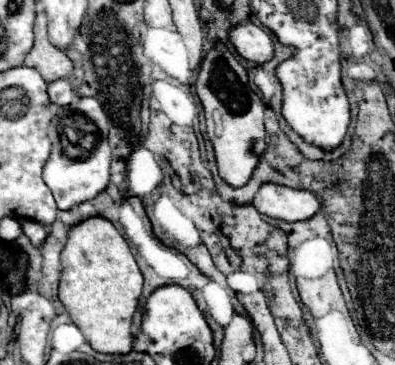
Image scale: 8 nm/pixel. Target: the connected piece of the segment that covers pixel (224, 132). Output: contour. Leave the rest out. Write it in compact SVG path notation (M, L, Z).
M221 42L213 44L213 48L207 52L201 64L197 78L197 96L205 110L207 134L215 148L219 176L227 180L227 184L231 186L247 184L255 164L259 162L259 156L265 150L265 126L263 126L265 106L261 98L251 90L245 68Z

